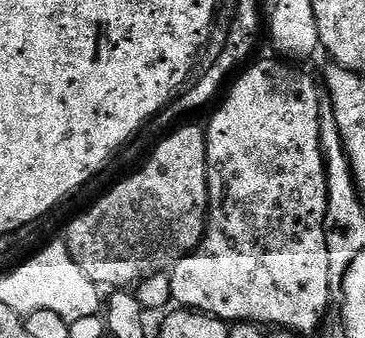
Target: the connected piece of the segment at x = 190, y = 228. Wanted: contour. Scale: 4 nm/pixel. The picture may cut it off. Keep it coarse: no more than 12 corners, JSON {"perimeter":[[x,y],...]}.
{"perimeter":[[182,124],[65,229],[79,271],[125,291],[194,253],[205,129]]}

